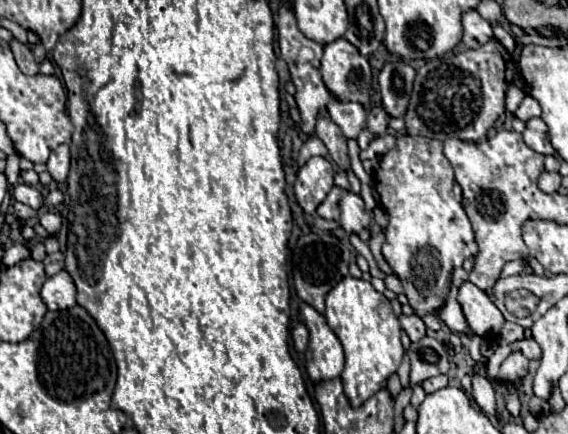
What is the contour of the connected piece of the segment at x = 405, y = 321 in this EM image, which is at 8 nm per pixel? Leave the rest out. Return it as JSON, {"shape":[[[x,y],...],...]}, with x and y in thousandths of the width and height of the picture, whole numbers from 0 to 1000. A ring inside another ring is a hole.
{"shape":[[[706,724],[702,742],[706,742],[706,756],[717,765],[717,774],[720,774],[724,788],[738,788],[748,774],[748,747],[731,724],[724,724],[724,728],[710,728]]]}

